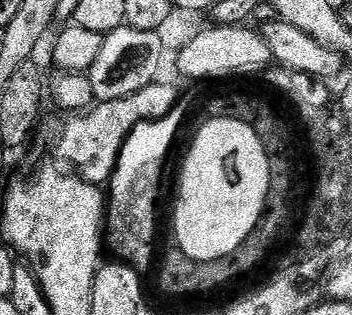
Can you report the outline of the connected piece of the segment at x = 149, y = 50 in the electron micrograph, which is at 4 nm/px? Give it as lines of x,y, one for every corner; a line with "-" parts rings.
128,26
104,36
103,49
99,49
99,57
95,57
93,66
87,72
94,100
115,101
131,97
131,93
139,93
139,89
154,83
158,78
157,70
161,67
161,54
165,51
161,37
158,32
143,32

